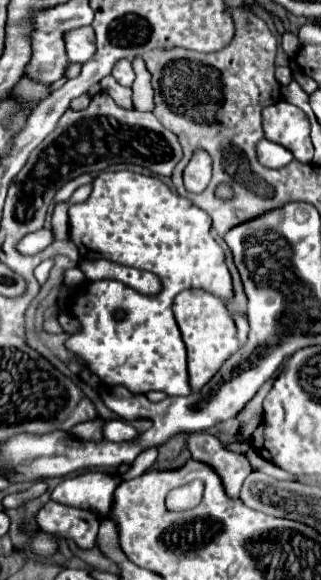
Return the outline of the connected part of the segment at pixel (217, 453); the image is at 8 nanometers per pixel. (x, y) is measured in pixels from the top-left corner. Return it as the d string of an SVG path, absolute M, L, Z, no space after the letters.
M182 433L188 449L196 461L208 463L224 481L224 489L230 497L238 497L244 477L252 471L250 463L240 453L228 453L216 437L210 433Z

